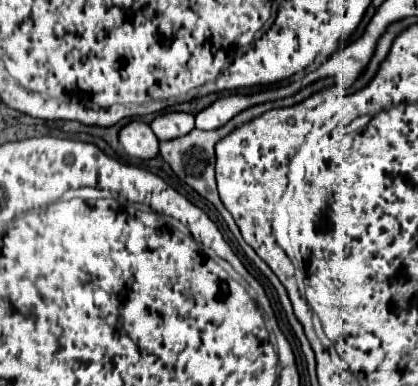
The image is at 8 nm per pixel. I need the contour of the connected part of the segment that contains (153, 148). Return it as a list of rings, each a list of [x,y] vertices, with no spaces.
[[[129,122],[119,132],[119,142],[129,156],[139,160],[151,160],[159,154],[159,140],[153,130],[143,122]]]

